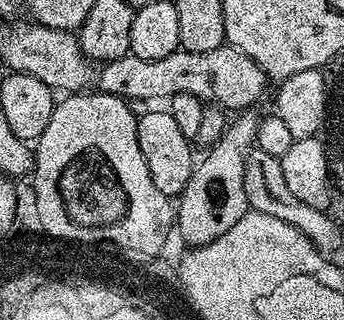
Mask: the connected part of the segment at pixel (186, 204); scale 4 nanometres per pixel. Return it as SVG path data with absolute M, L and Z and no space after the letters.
M250 110L235 115L227 123L226 131L222 137L209 147L206 157L199 159L194 166L194 173L186 189L176 200L176 232L182 235L186 246L207 244L220 234L232 230L240 218L244 218L248 211L244 194L244 176L246 174L246 161L244 149L246 140L242 136L257 137L259 117L253 116Z

